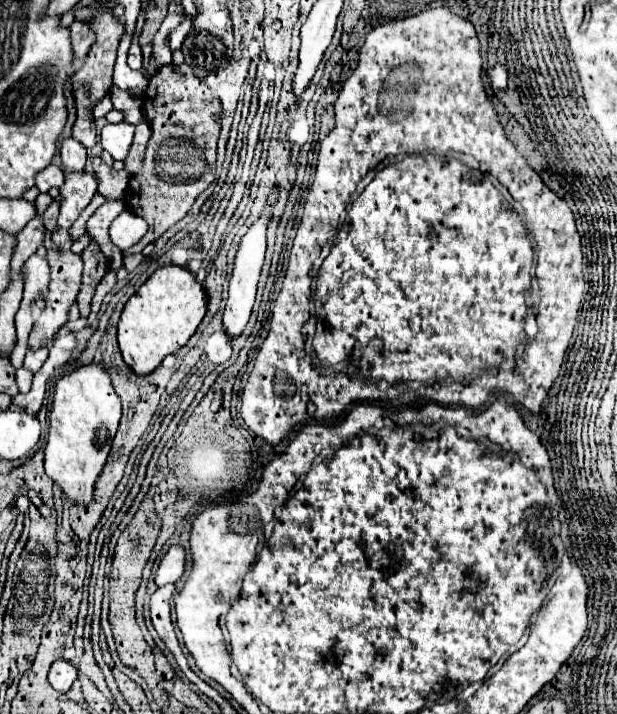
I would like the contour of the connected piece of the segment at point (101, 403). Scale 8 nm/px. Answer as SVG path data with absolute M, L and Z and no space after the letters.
M101 365L81 367L57 381L51 409L51 427L45 445L45 473L77 505L93 501L95 481L101 475L121 419L121 401Z

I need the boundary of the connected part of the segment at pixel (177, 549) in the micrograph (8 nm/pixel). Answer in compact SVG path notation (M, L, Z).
M173 545L167 549L167 553L161 559L161 565L157 569L155 583L157 585L167 585L167 583L177 583L183 573L185 573L185 563L187 563L187 551L183 545Z

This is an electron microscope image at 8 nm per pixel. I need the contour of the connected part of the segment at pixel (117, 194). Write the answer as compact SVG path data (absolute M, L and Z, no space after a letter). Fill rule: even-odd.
M100 157L92 160L92 167L95 175L97 175L97 179L99 179L97 191L101 195L105 195L107 199L121 199L123 193L125 193L125 189L127 189L127 183L129 183L131 175L125 169L115 171L113 167L107 167ZM97 161L101 165L95 165Z

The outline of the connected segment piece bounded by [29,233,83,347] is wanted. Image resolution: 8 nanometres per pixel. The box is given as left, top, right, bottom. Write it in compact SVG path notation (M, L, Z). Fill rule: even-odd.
M47 233L47 239L45 239L45 247L49 251L47 261L49 261L49 267L51 267L51 283L49 283L49 291L43 295L45 301L47 301L47 307L41 313L41 317L35 321L35 327L33 327L31 335L29 335L29 345L31 347L41 347L43 343L47 343L59 331L59 327L67 321L67 313L69 313L69 307L77 299L79 287L81 287L81 273L83 273L83 259L81 259L81 255L77 255L77 253L73 253L69 249L65 251L65 255L51 251L51 237L49 237L49 233Z

